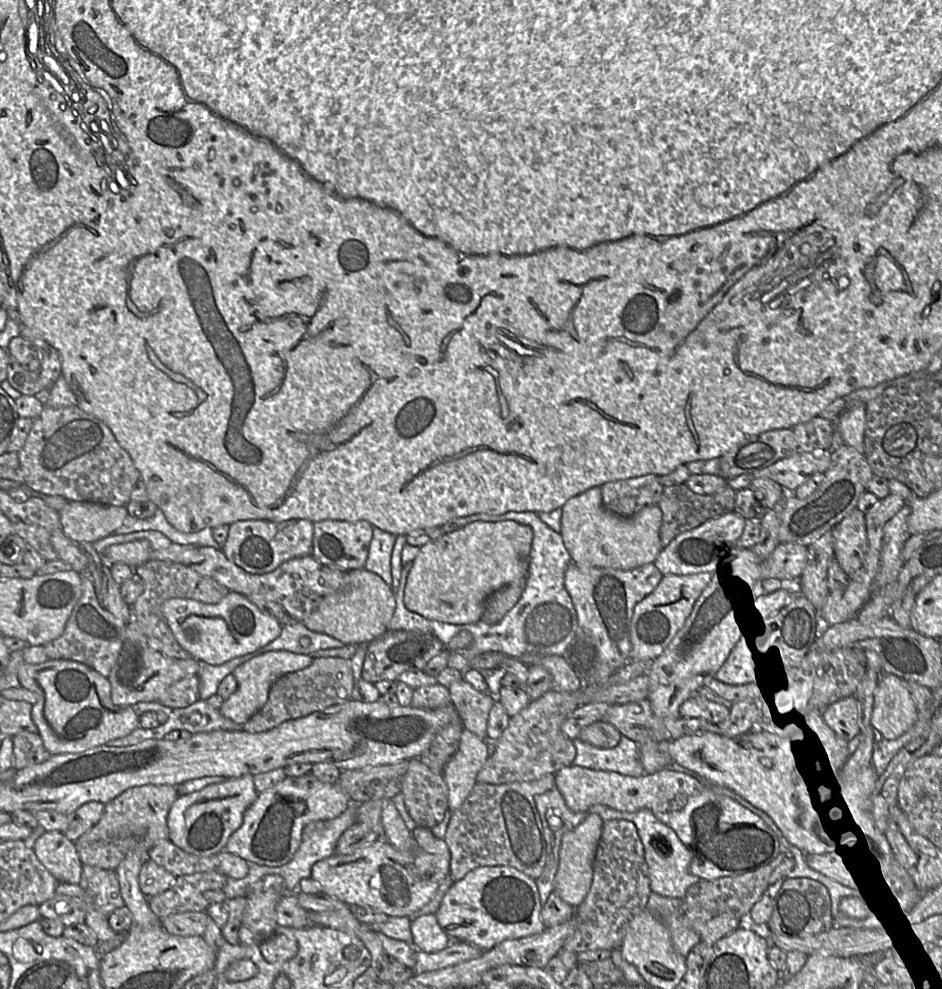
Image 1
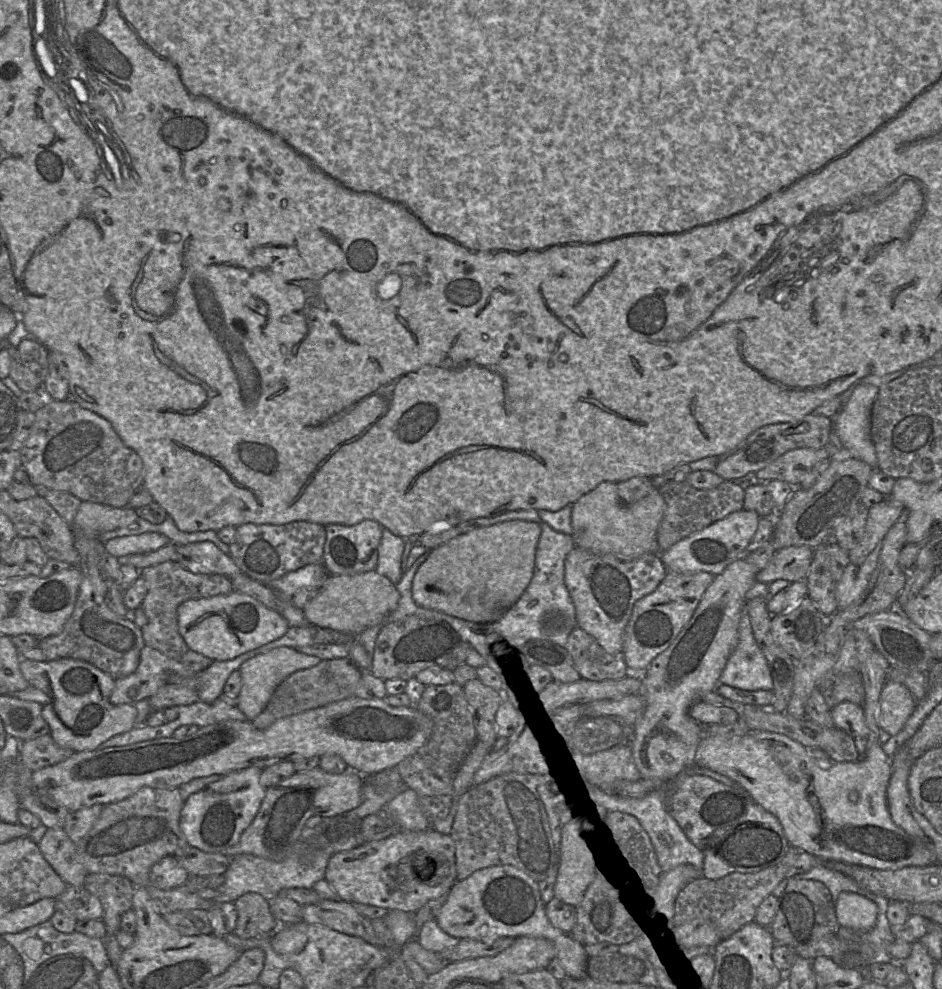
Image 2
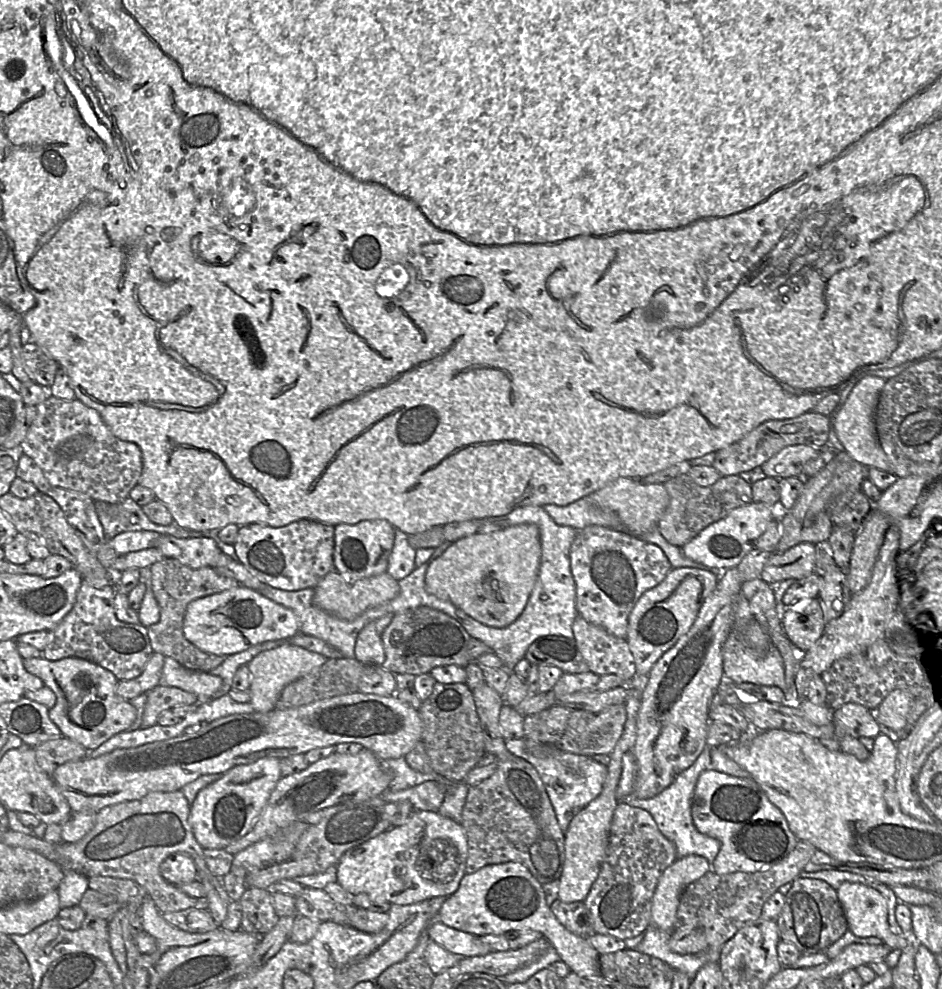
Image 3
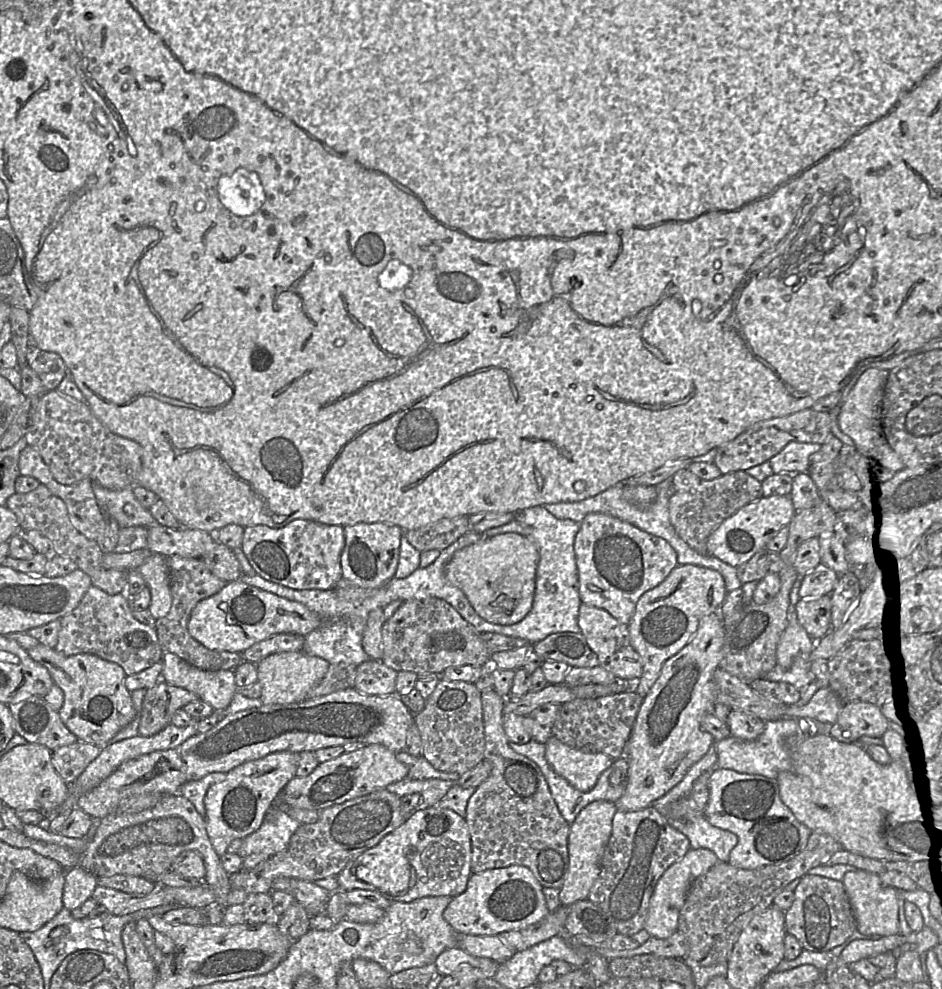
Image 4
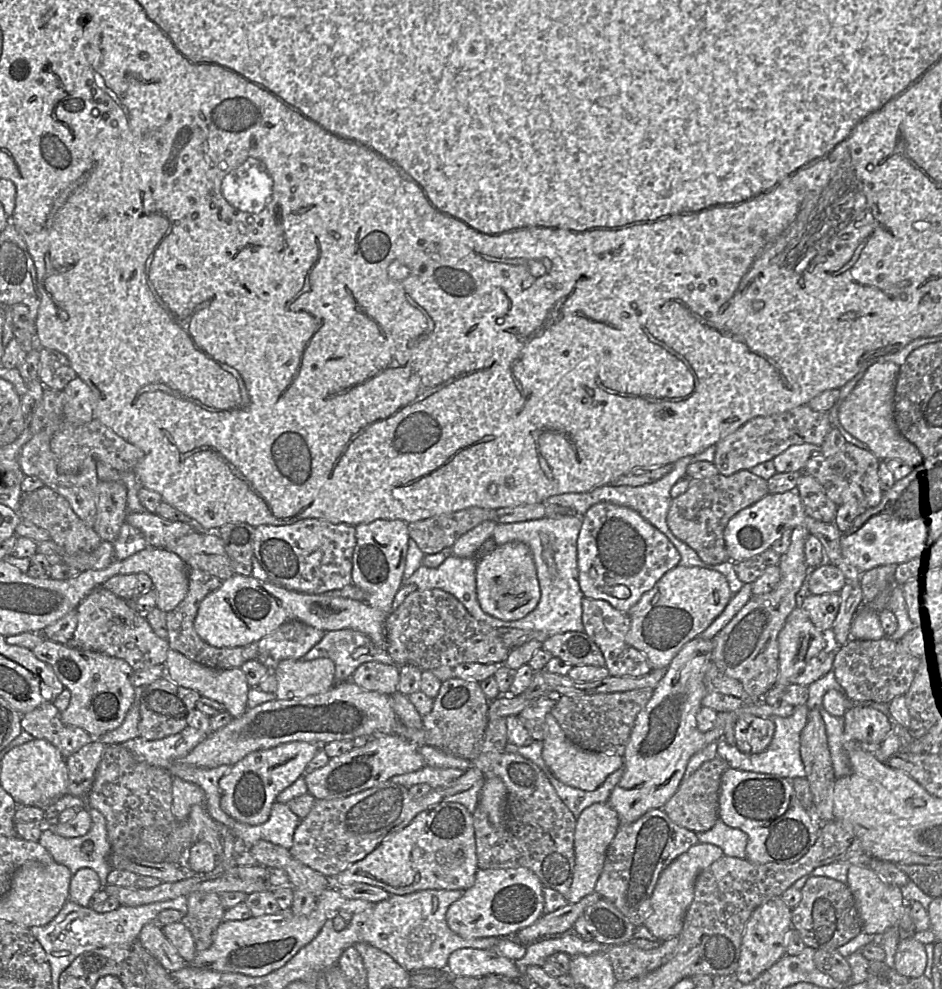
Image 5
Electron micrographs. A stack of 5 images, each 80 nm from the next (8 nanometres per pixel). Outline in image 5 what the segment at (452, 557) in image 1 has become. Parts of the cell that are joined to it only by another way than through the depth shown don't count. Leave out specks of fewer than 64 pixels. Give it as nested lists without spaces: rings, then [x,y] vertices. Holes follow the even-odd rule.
[[[488,539],[476,558],[476,594],[481,609],[504,621],[519,620],[532,612],[541,597],[537,570],[529,547],[519,541],[496,545]]]

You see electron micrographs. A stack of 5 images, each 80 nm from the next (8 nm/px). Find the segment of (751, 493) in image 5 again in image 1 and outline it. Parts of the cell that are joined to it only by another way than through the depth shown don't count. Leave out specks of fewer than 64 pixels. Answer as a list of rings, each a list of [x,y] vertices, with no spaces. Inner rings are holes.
[[[686,483],[664,487],[661,499],[657,505],[662,511],[660,527],[660,541],[662,549],[676,536],[693,530],[706,521],[718,518],[733,512],[735,507],[736,491],[729,485],[711,495],[700,495],[692,492]]]

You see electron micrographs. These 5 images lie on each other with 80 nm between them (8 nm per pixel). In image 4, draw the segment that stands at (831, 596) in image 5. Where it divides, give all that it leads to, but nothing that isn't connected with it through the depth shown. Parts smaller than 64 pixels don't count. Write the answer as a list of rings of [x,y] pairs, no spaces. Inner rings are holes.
[[[823,595],[819,599],[801,599],[795,607],[797,618],[807,634],[818,641],[831,628],[831,598]]]

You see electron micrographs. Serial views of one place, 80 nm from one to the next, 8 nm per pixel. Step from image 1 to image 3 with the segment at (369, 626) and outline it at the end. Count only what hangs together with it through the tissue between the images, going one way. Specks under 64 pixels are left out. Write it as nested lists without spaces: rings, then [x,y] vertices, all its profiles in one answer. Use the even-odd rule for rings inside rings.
[[[331,571],[314,586],[313,591],[315,606],[339,618],[351,620],[368,608],[395,598],[400,587],[398,581],[387,572],[366,578],[348,579],[337,571]]]

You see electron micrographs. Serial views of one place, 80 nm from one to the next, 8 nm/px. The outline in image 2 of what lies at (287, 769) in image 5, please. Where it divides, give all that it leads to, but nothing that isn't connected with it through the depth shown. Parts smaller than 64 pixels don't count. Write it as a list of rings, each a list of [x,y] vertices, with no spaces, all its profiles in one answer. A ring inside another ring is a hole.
[[[256,766],[230,772],[185,800],[181,810],[180,828],[190,846],[210,853],[225,853],[228,847],[239,841],[242,833],[258,813],[266,793],[267,788],[260,784],[261,772],[262,769]]]

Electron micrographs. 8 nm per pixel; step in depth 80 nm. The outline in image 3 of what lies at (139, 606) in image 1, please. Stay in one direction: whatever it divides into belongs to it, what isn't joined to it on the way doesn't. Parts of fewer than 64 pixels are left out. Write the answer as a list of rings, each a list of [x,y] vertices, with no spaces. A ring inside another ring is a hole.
[[[165,557],[150,566],[150,585],[160,608],[159,620],[148,626],[148,635],[155,652],[169,656],[179,664],[194,671],[210,672],[218,667],[227,656],[201,651],[190,643],[183,634],[183,619],[188,604],[196,599],[228,590],[236,585],[236,580],[222,575],[212,567],[192,569],[178,560]]]

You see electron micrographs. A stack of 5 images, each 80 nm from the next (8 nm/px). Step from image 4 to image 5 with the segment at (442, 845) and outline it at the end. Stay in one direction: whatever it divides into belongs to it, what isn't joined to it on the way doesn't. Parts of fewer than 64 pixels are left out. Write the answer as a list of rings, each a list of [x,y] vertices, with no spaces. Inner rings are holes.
[[[441,802],[420,812],[409,825],[385,839],[363,859],[328,878],[329,888],[340,890],[353,883],[365,883],[384,889],[390,895],[407,895],[427,889],[467,890],[478,871],[473,815],[462,804]]]

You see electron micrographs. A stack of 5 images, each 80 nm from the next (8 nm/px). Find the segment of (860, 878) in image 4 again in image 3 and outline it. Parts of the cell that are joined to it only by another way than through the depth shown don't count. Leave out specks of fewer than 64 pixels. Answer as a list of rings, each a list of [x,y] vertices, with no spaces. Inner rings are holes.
[[[843,882],[837,889],[837,895],[847,919],[848,931],[854,935],[861,938],[878,937],[892,950],[903,950],[912,942],[916,942],[914,933],[894,935],[891,932],[888,923],[887,900],[877,889],[861,883]]]

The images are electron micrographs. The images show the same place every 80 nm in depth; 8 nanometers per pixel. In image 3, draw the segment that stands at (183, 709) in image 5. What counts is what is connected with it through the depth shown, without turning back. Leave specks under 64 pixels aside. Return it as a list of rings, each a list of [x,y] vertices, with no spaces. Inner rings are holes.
[[[158,684],[147,693],[147,702],[142,716],[142,726],[144,728],[157,723],[159,715],[177,705],[194,704],[199,702],[199,698],[177,687]]]

